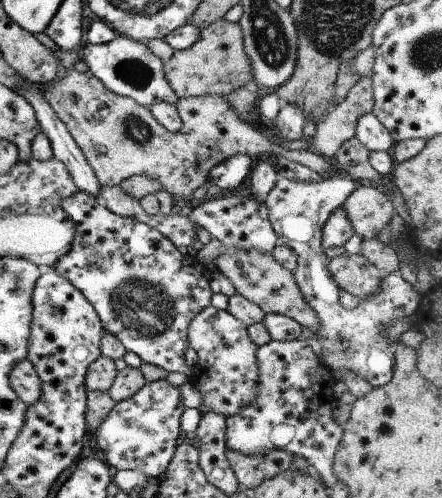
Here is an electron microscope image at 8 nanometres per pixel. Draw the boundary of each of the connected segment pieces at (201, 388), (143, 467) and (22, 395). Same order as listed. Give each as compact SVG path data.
M207 307L188 324L188 342L198 358L188 382L204 396L202 404L198 406L201 416L206 412L216 412L222 418L228 418L256 400L260 376L256 360L258 346L250 340L243 323L227 310Z
M166 380L147 382L146 386L134 396L116 403L110 414L102 420L102 424L96 430L98 446L96 453L113 471L139 470L148 478L158 478L168 469L178 446L177 440L179 436L183 436L180 430L180 418L185 410L180 398L180 387L176 388Z
M26 359L16 364L16 368L10 370L9 384L16 390L18 399L27 406L32 406L42 396L42 380L36 374L34 366Z

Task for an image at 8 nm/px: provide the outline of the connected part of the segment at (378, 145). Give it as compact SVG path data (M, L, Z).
M368 113L358 120L355 138L372 152L387 152L396 144L388 130L372 113Z

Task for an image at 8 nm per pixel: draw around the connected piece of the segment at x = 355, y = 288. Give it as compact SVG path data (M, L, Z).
M348 253L330 259L328 270L339 288L366 299L380 290L384 275L363 255Z

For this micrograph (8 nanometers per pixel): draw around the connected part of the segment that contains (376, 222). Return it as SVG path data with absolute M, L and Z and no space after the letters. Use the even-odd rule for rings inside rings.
M375 184L359 185L342 208L352 224L353 234L358 234L362 240L376 238L396 212L385 188Z

